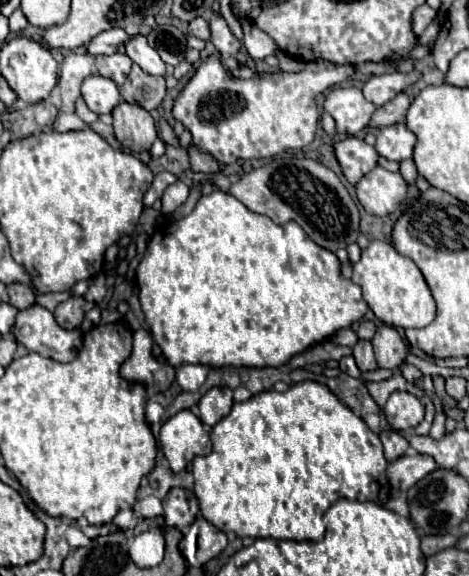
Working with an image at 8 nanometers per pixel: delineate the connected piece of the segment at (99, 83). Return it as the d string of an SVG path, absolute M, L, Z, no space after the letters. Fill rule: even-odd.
M89 75L89 79L85 79L85 83L81 85L81 95L87 107L99 115L111 113L113 107L121 101L117 85L101 75Z

